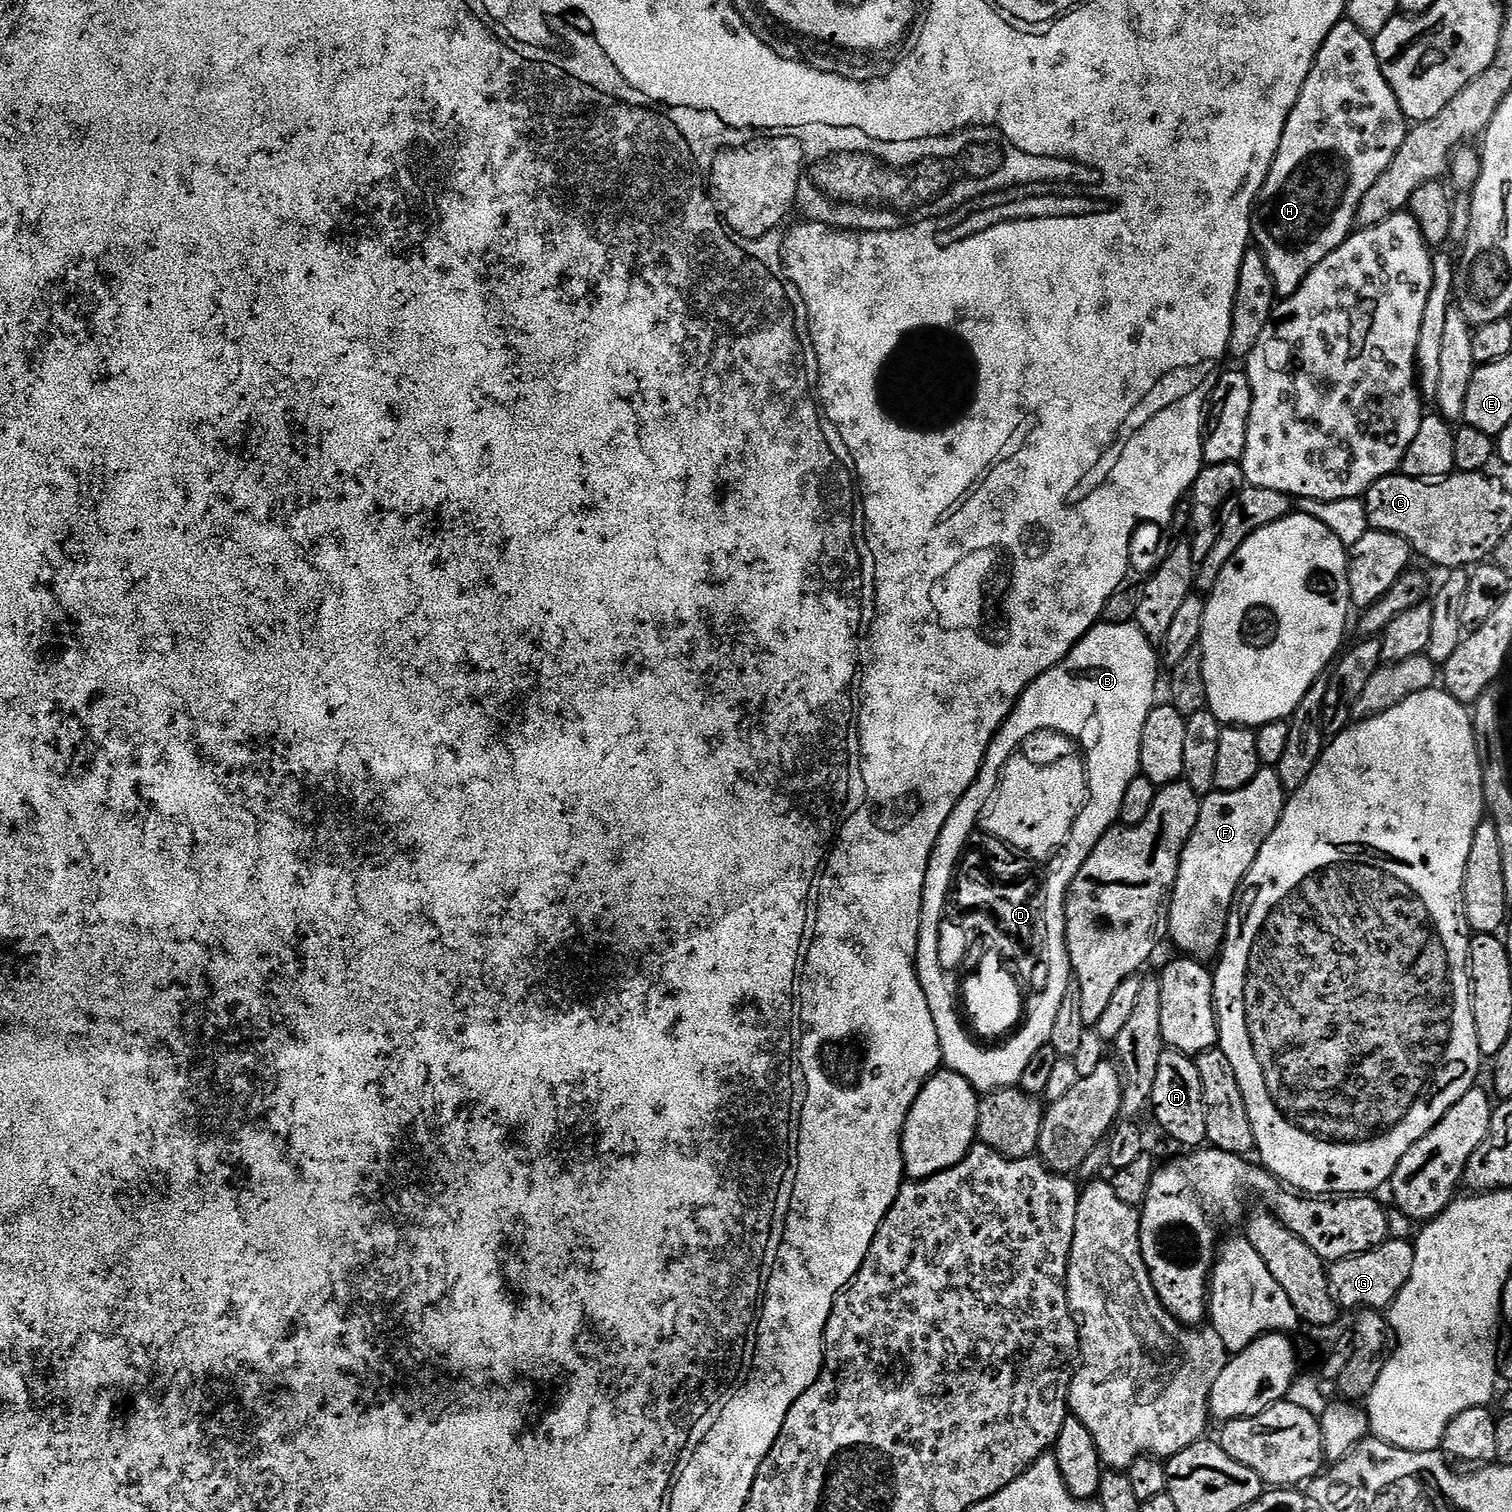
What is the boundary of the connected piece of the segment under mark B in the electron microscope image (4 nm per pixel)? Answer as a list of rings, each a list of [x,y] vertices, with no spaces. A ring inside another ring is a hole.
[[[1097,622],[1095,626],[1093,626],[1088,633],[1084,637],[1081,638],[1073,646],[1072,649],[1066,654],[1066,658],[1062,658],[1058,661],[1056,665],[1053,666],[1050,670],[1046,670],[1046,674],[1042,674],[1041,676],[1036,679],[1033,684],[1030,684],[1028,688],[1022,693],[1020,696],[1020,701],[1017,702],[1016,708],[1013,712],[1008,715],[1006,718],[1006,722],[999,728],[996,732],[996,736],[992,739],[992,744],[988,747],[988,753],[986,754],[986,758],[984,759],[984,765],[980,767],[980,773],[978,774],[978,778],[973,782],[970,786],[970,790],[966,790],[966,794],[963,798],[960,799],[958,802],[958,806],[954,806],[954,814],[950,814],[950,818],[946,822],[946,826],[942,826],[942,834],[938,838],[938,842],[934,846],[934,850],[932,851],[932,857],[930,858],[930,862],[928,863],[928,869],[926,870],[926,886],[924,887],[924,905],[922,906],[922,914],[920,915],[920,945],[918,946],[918,950],[916,951],[916,972],[920,976],[920,985],[922,986],[922,990],[926,994],[926,1002],[930,1002],[930,1014],[934,1018],[934,1026],[938,1030],[938,1042],[940,1043],[940,1059],[942,1061],[943,1067],[947,1069],[949,1072],[957,1072],[958,1074],[962,1074],[962,1078],[966,1078],[966,1082],[970,1082],[973,1086],[976,1087],[977,1093],[980,1094],[987,1094],[990,1092],[997,1092],[1000,1088],[1011,1088],[1013,1086],[1019,1085],[1020,1079],[1022,1078],[1022,1074],[1025,1073],[1026,1066],[1030,1063],[1030,1058],[1037,1053],[1038,1050],[1041,1050],[1042,1046],[1048,1043],[1048,1039],[1050,1038],[1050,1030],[1054,1030],[1054,1021],[1058,1019],[1058,1009],[1062,1007],[1062,998],[1066,998],[1066,990],[1068,989],[1069,984],[1073,983],[1074,977],[1072,974],[1072,963],[1070,962],[1070,958],[1068,957],[1068,947],[1066,946],[1066,918],[1064,917],[1064,903],[1066,902],[1066,898],[1068,897],[1068,887],[1074,882],[1074,878],[1078,874],[1078,870],[1082,870],[1082,866],[1086,862],[1086,858],[1092,853],[1094,850],[1094,846],[1098,846],[1098,842],[1103,838],[1105,834],[1107,834],[1111,828],[1119,821],[1120,819],[1120,811],[1122,810],[1122,798],[1126,795],[1126,786],[1130,786],[1130,782],[1134,782],[1134,778],[1140,775],[1140,751],[1142,750],[1142,726],[1146,726],[1146,718],[1150,714],[1150,710],[1152,707],[1157,703],[1158,697],[1156,697],[1156,664],[1158,668],[1158,652],[1154,649],[1153,641],[1148,640],[1146,638],[1146,634],[1142,634],[1142,630],[1135,622],[1131,624],[1105,624],[1103,622]],[[970,824],[984,824],[988,830],[992,830],[992,832],[996,832],[996,834],[1000,834],[1002,838],[1006,838],[1006,840],[1010,840],[1010,842],[1014,842],[1016,846],[1020,846],[1020,848],[1024,848],[1024,850],[1028,850],[1028,852],[1032,852],[1034,856],[1038,856],[1038,858],[1044,858],[1044,856],[1050,856],[1050,858],[1056,858],[1056,862],[1054,862],[1054,866],[1052,866],[1052,874],[1050,874],[1050,884],[1048,884],[1048,944],[1050,944],[1050,958],[1052,958],[1052,962],[1050,962],[1050,980],[1048,980],[1048,988],[1046,988],[1046,992],[1044,994],[1036,994],[1034,990],[1032,990],[1032,980],[1034,980],[1034,976],[1008,976],[1010,974],[1010,956],[992,956],[992,926],[978,926],[978,922],[974,922],[974,920],[962,920],[962,918],[950,918],[950,916],[944,916],[944,914],[940,914],[940,908],[942,908],[942,898],[944,898],[944,894],[946,894],[946,888],[948,888],[948,878],[950,878],[950,872],[952,872],[952,864],[954,864],[954,858],[958,856],[958,850],[960,850],[960,846],[962,846],[962,840],[966,838],[966,826],[970,826]],[[938,920],[948,920],[948,922],[954,922],[958,928],[960,928],[960,932],[962,932],[962,938],[956,938],[956,940],[962,940],[962,956],[960,956],[960,960],[956,962],[956,964],[952,964],[952,966],[940,966],[938,964],[938,952],[936,952],[936,926],[938,926]],[[976,1044],[1004,1044],[1001,1048],[979,1048]]]

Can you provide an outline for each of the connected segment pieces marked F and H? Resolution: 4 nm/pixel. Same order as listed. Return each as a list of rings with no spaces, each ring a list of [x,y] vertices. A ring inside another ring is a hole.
[[[1272,766],[1261,767],[1260,773],[1238,790],[1229,792],[1213,790],[1201,799],[1198,826],[1194,826],[1180,855],[1178,878],[1172,887],[1172,904],[1168,908],[1167,939],[1176,943],[1176,948],[1180,951],[1177,953],[1201,962],[1212,962],[1219,957],[1226,938],[1230,910],[1236,900],[1236,893],[1240,890],[1242,878],[1246,878],[1250,866],[1254,866],[1262,842],[1266,842],[1274,826],[1278,826],[1284,813],[1285,803],[1284,787],[1275,767]]]
[[[1350,19],[1339,20],[1334,26],[1334,30],[1330,30],[1326,42],[1322,42],[1316,55],[1316,65],[1310,70],[1310,74],[1302,86],[1302,94],[1298,98],[1294,110],[1290,110],[1290,114],[1286,118],[1278,154],[1274,158],[1270,174],[1254,205],[1252,240],[1255,247],[1259,248],[1266,258],[1266,266],[1270,270],[1270,278],[1274,280],[1277,297],[1283,298],[1294,294],[1298,290],[1298,286],[1302,286],[1306,274],[1310,274],[1310,270],[1314,270],[1314,266],[1318,266],[1318,262],[1322,262],[1322,258],[1326,258],[1326,254],[1334,254],[1334,250],[1338,250],[1338,246],[1342,246],[1342,242],[1346,242],[1352,235],[1357,227],[1356,215],[1360,209],[1362,198],[1366,198],[1366,190],[1370,190],[1370,186],[1374,186],[1374,182],[1378,182],[1378,178],[1382,178],[1382,174],[1386,174],[1386,166],[1390,166],[1390,162],[1394,162],[1394,154],[1398,154],[1398,146],[1402,146],[1402,142],[1408,137],[1409,127],[1409,121],[1405,120],[1402,110],[1398,106],[1398,98],[1394,98],[1394,90],[1382,74],[1380,63],[1376,57],[1376,45],[1373,37],[1360,30]]]

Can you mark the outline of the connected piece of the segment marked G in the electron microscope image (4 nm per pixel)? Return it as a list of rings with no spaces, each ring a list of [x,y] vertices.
[[[1387,1239],[1368,1252],[1345,1260],[1333,1260],[1327,1269],[1330,1294],[1341,1309],[1384,1310],[1391,1305],[1410,1278],[1410,1270],[1414,1270],[1414,1247],[1407,1240]]]

